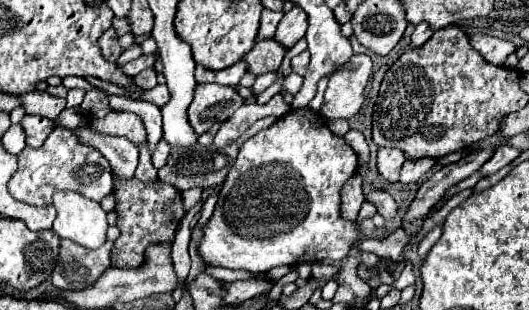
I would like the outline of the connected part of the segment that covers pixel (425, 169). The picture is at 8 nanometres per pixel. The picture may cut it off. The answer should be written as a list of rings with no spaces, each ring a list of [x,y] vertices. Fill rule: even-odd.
[[[423,157],[417,161],[405,161],[401,167],[401,183],[417,183],[423,175],[427,175],[435,165],[435,159]]]

